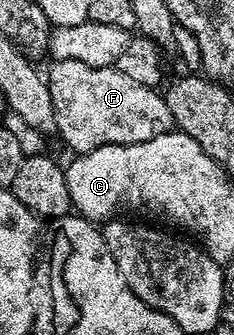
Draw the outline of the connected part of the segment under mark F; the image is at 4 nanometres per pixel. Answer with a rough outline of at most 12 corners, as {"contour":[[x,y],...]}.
{"contour":[[55,60],[55,134],[72,153],[173,130],[157,88]]}

